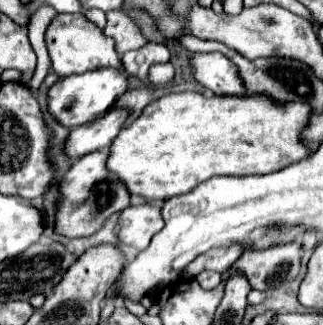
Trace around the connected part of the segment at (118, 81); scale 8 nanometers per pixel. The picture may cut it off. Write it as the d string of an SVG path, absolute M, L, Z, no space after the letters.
M94 69L80 75L68 75L60 79L48 93L48 109L50 113L66 127L80 127L102 117L118 97L128 89L130 75L122 69Z

